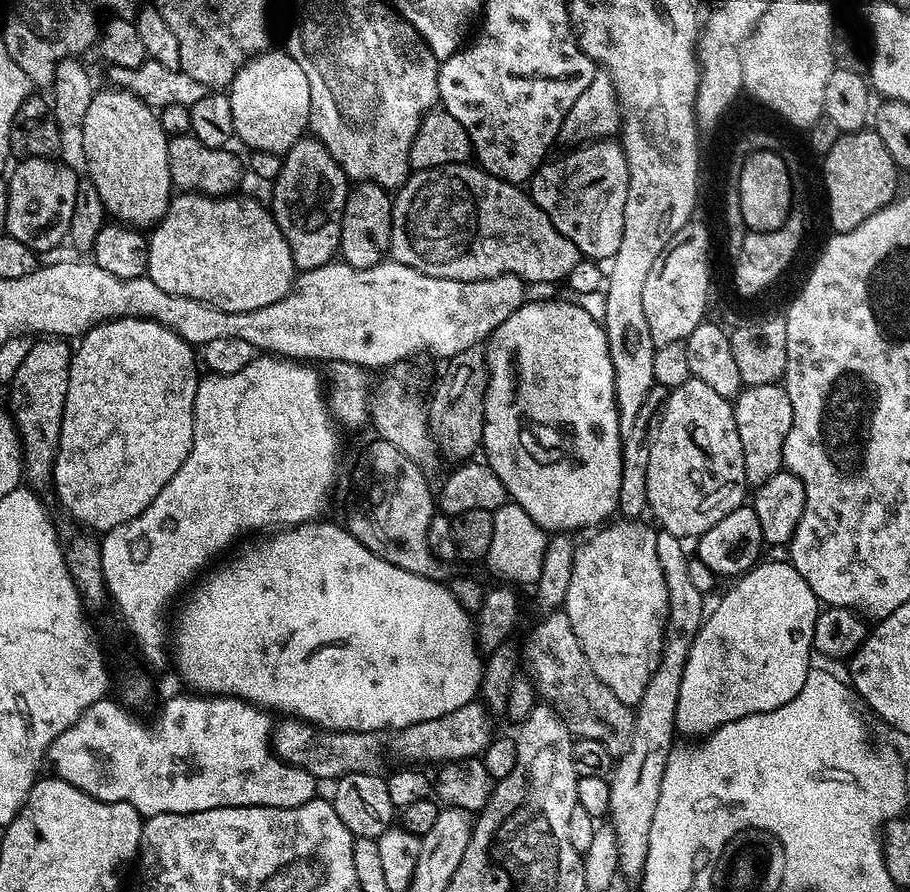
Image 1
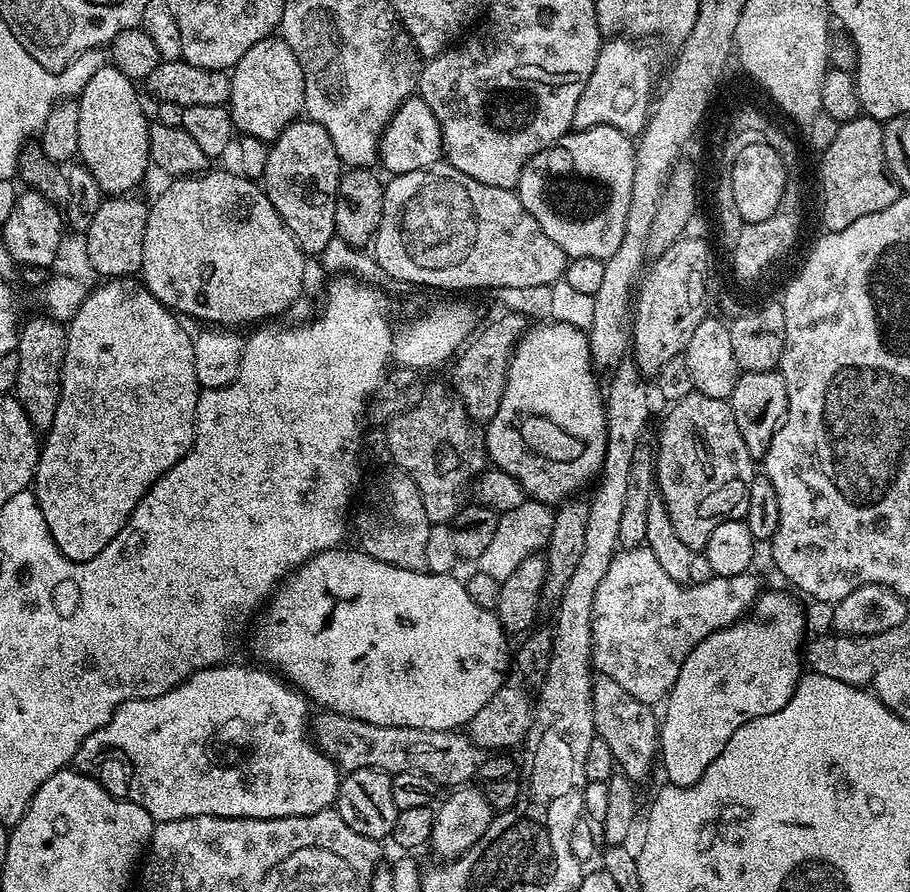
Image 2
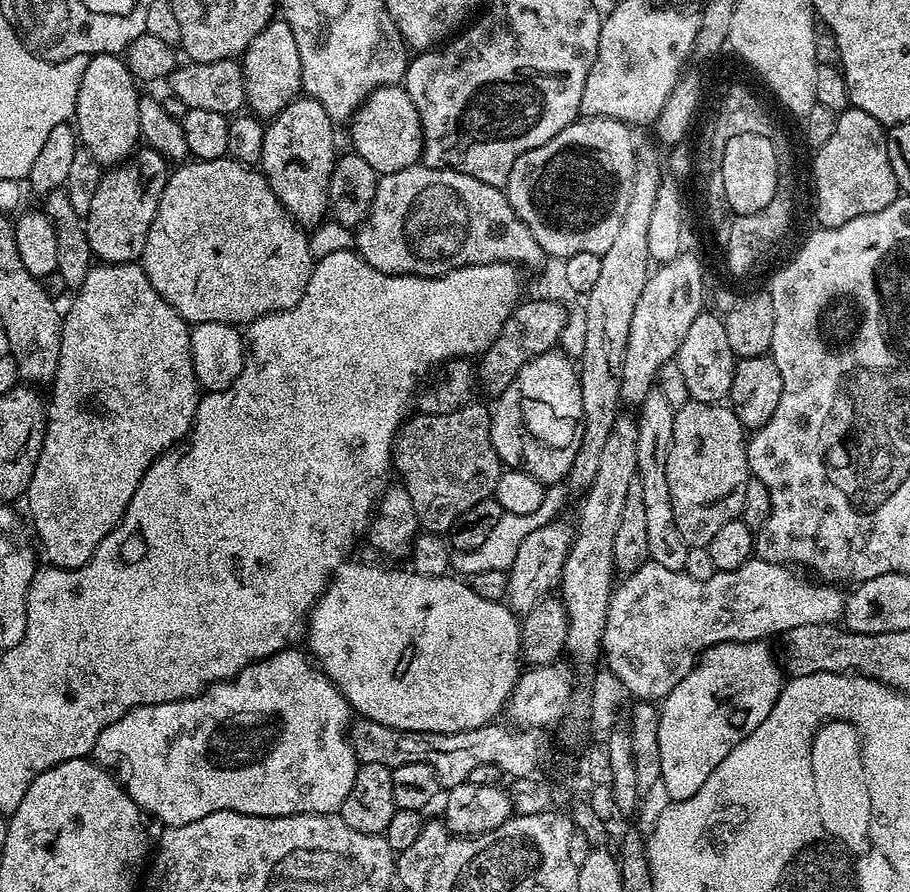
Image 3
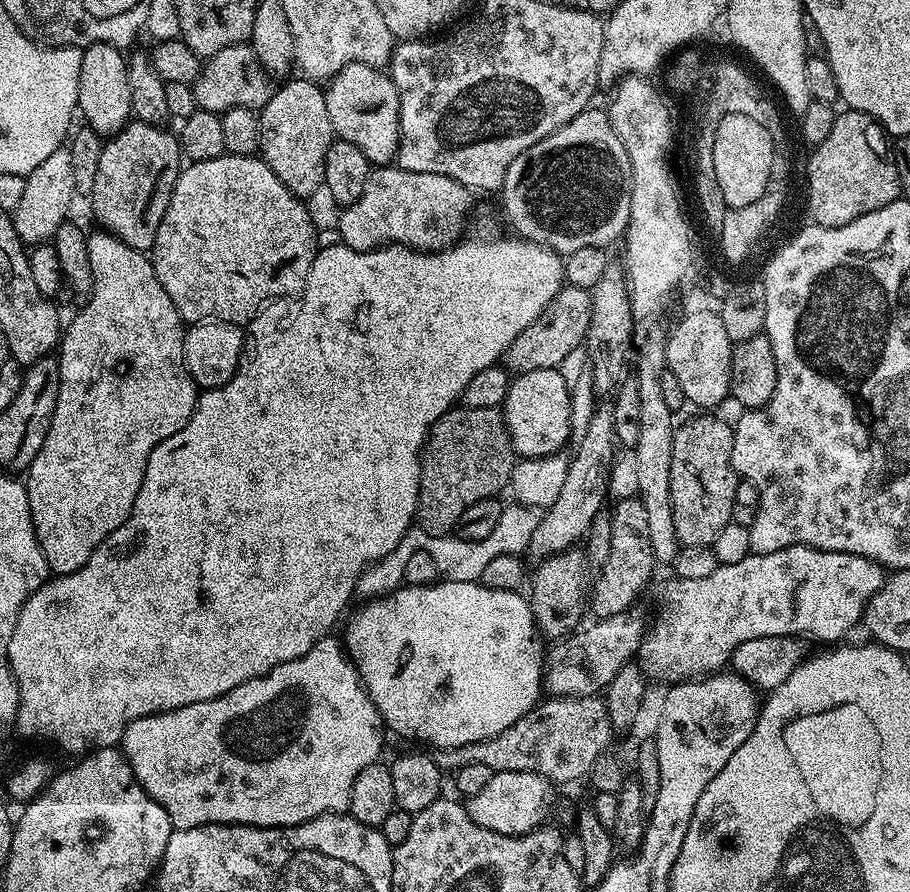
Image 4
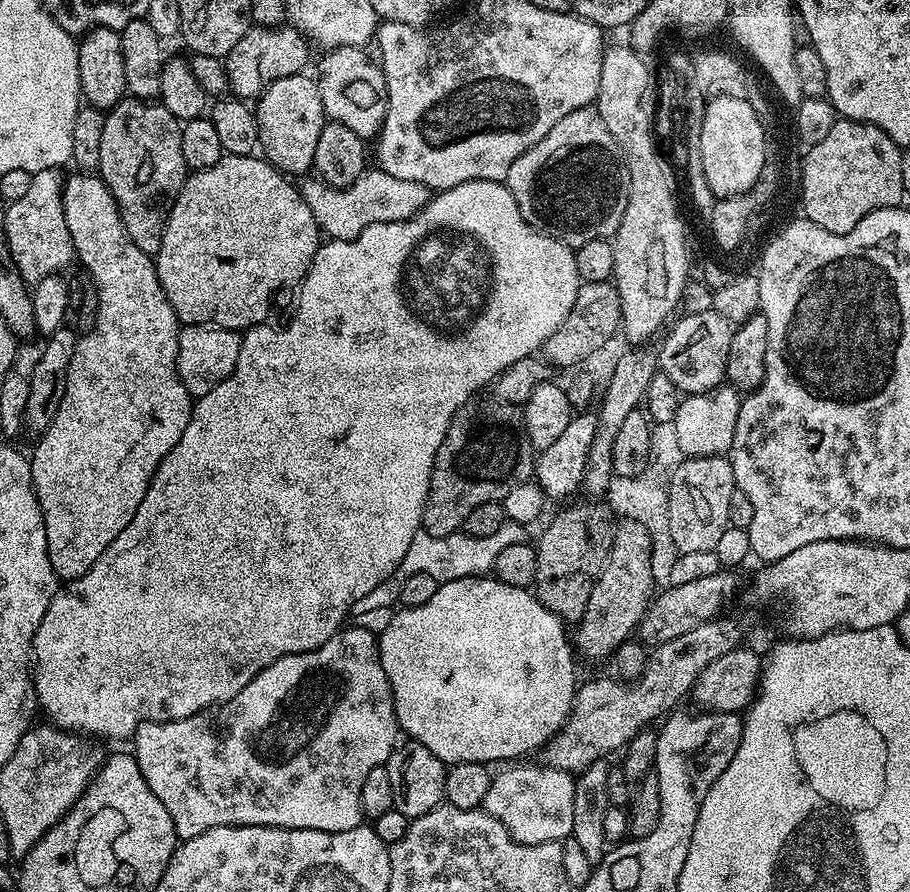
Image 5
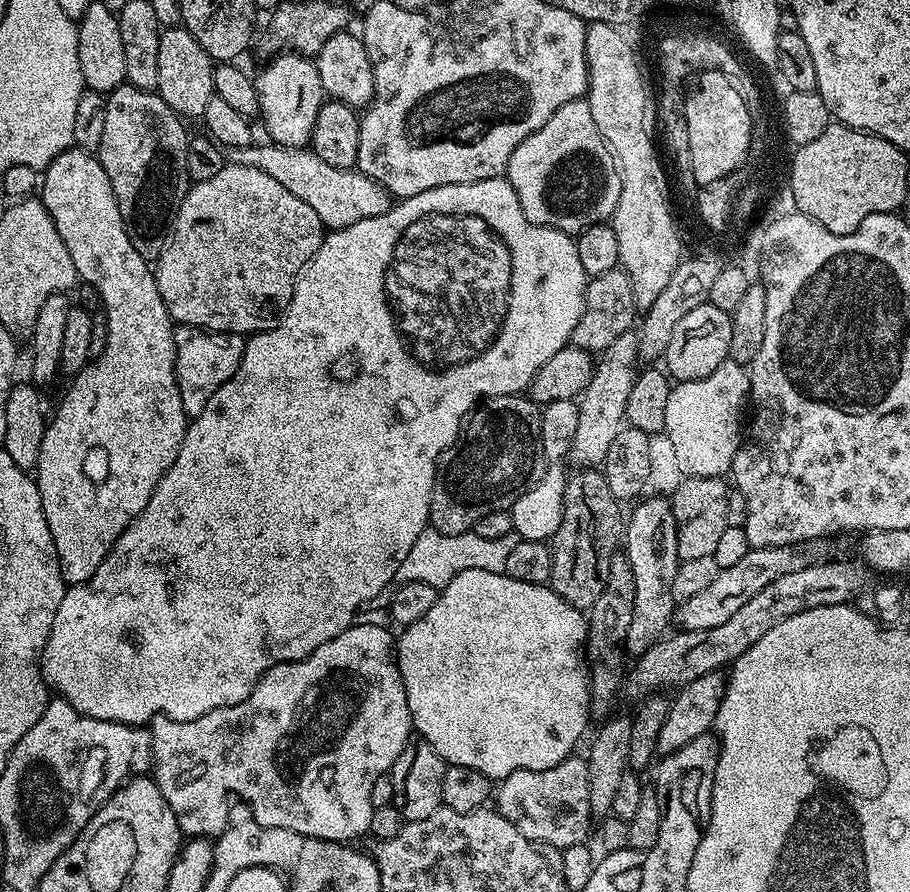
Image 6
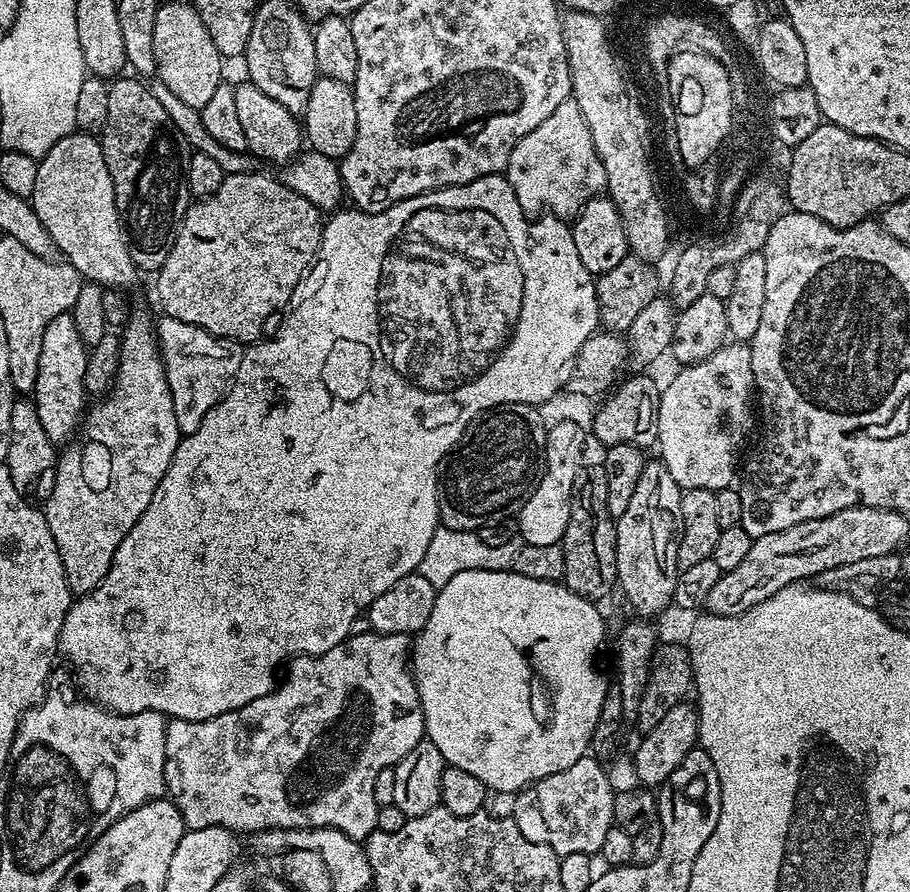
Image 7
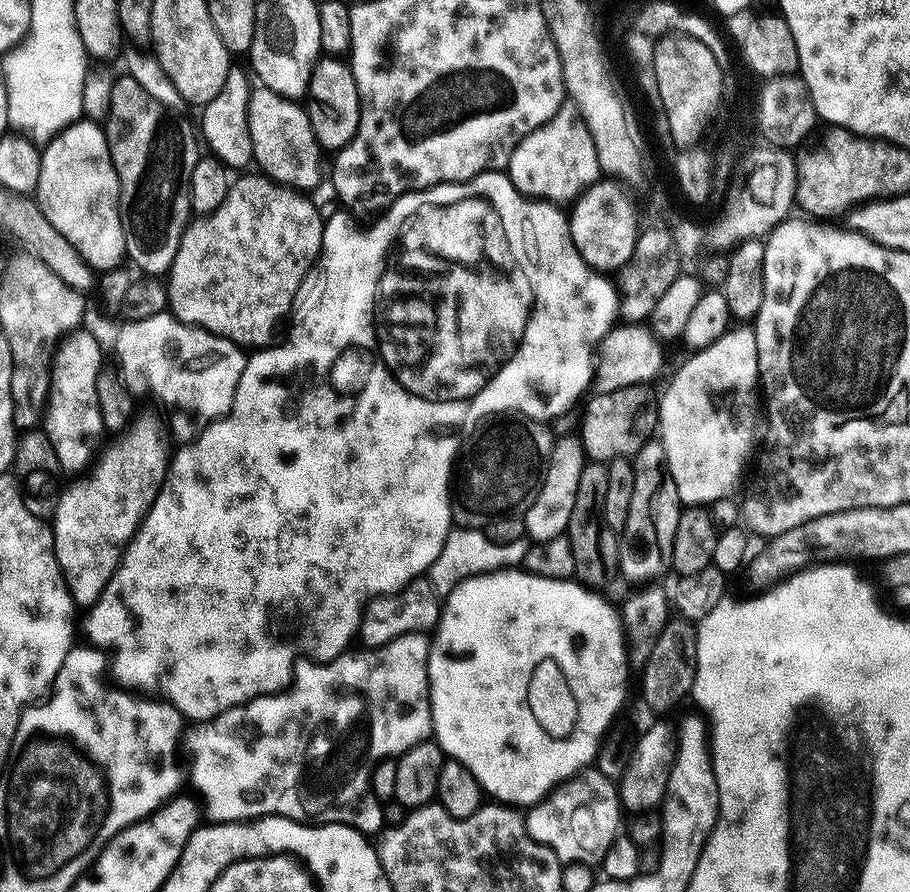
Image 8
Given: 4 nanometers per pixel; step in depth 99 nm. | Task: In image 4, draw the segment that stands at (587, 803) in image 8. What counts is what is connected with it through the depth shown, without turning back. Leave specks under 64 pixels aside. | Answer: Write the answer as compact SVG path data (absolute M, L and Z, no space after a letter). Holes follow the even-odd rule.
M497 772L478 794L467 797L468 816L478 826L503 836L524 836L541 827L552 812L557 789L551 780L533 772Z

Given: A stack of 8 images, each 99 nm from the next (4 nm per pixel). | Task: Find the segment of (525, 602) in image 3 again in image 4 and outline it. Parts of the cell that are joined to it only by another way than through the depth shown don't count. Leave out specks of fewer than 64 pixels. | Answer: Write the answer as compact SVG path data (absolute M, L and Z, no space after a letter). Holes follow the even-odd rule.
M606 402L593 411L585 438L574 447L568 462L566 482L554 501L554 506L550 506L540 516L538 526L534 530L534 538L530 538L527 550L527 555L533 556L533 561L539 562L556 552L564 552L587 537L588 528L594 518L601 515L600 506L608 496L608 471L612 468L612 459L615 458L616 452L618 453L618 445L612 404Z

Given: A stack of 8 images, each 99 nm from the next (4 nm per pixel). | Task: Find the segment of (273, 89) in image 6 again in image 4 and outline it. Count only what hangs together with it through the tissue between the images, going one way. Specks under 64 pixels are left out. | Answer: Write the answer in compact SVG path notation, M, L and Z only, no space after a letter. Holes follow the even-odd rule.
M307 78L289 79L275 89L264 107L259 109L259 155L278 174L282 186L301 198L321 191L326 166L326 150L332 145L334 133L330 114L326 114L325 89Z

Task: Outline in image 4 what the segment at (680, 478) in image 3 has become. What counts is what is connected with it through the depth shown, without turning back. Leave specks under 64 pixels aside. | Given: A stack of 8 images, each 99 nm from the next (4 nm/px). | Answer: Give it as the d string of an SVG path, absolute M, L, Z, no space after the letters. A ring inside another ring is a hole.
M696 414L693 420L677 427L672 433L672 461L670 462L670 502L674 510L674 530L678 530L681 545L710 546L718 538L718 530L730 523L738 477L732 469L733 425L719 420L716 414Z

